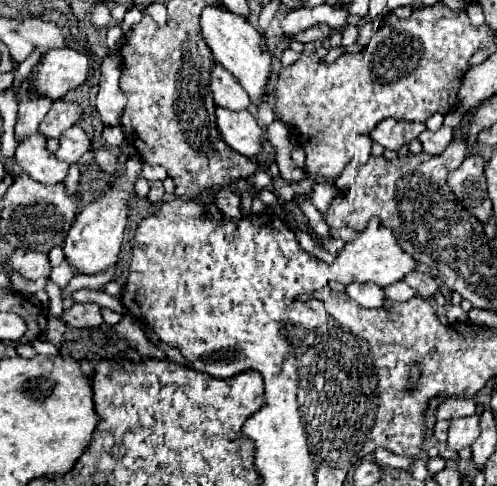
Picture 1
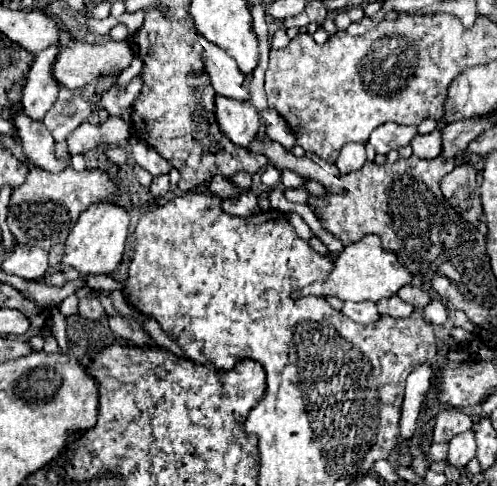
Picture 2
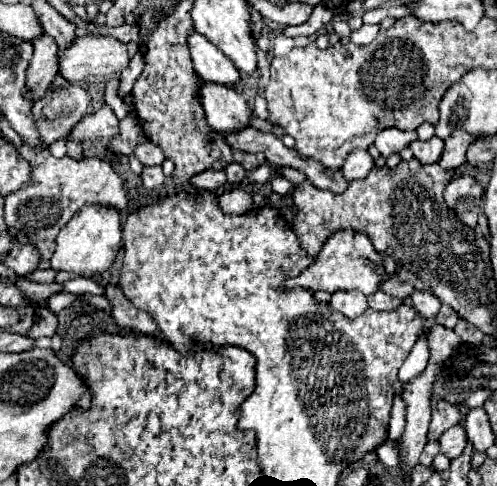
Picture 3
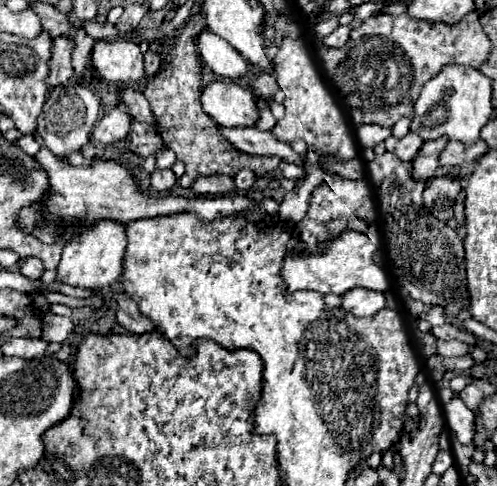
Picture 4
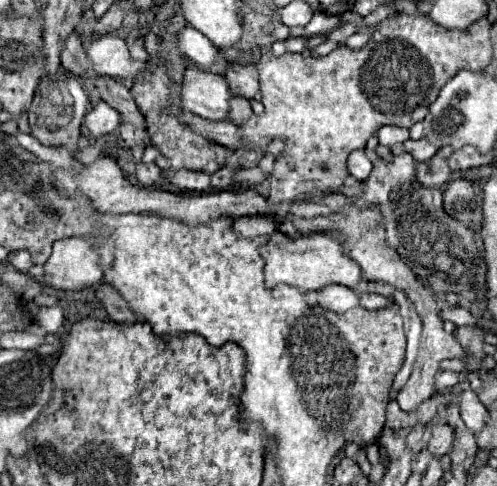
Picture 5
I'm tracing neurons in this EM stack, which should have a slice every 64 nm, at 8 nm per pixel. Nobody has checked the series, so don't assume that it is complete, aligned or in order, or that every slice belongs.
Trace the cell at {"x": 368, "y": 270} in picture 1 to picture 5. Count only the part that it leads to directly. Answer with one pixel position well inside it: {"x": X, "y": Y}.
{"x": 308, "y": 262}

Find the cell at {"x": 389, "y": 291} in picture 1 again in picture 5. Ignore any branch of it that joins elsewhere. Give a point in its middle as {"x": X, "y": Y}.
{"x": 372, "y": 301}

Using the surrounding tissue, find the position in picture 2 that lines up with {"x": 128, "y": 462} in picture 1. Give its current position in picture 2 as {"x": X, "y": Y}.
{"x": 134, "y": 457}

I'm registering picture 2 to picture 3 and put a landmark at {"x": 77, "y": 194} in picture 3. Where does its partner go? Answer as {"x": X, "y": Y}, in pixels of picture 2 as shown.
{"x": 82, "y": 200}

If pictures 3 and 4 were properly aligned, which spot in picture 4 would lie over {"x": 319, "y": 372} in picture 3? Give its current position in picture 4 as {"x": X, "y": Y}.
{"x": 334, "y": 376}

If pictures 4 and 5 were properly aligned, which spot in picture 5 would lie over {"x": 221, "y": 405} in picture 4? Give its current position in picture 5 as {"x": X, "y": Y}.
{"x": 207, "y": 400}

